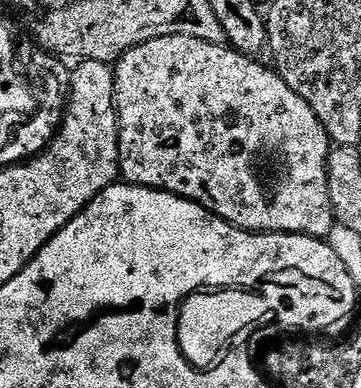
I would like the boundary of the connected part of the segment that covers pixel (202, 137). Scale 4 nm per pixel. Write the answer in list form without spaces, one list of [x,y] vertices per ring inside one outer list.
[[[159,37],[147,41],[143,45],[133,47],[127,54],[122,55],[115,64],[113,72],[113,102],[117,104],[117,144],[121,166],[119,175],[133,187],[151,187],[155,191],[168,191],[171,195],[179,195],[182,199],[190,199],[200,207],[207,208],[212,215],[218,215],[226,223],[234,223],[244,231],[259,231],[262,233],[284,233],[287,235],[311,235],[314,237],[328,236],[328,231],[335,227],[331,201],[327,193],[327,173],[325,160],[331,150],[320,121],[315,113],[296,95],[283,81],[276,70],[256,63],[256,58],[234,51],[228,45],[211,45],[207,41],[199,41],[195,37]]]

